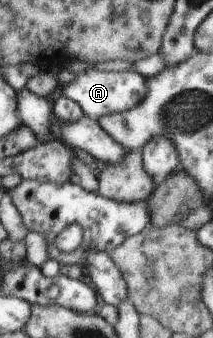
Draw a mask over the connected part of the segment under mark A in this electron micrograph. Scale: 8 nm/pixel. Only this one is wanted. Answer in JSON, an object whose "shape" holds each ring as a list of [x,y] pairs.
{"shape":[[[89,70],[73,79],[71,83],[61,85],[63,87],[61,93],[78,103],[85,116],[98,120],[104,115],[129,111],[135,105],[141,105],[141,101],[147,95],[147,83],[145,81],[147,78],[133,70],[125,70],[124,72]]]}

